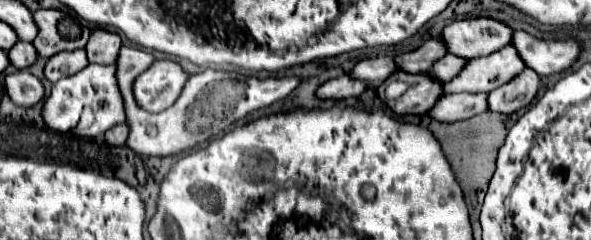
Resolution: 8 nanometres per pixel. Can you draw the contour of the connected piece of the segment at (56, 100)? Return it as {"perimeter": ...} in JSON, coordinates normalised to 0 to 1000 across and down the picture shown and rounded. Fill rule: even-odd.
{"perimeter":[[[152,267],[142,292],[135,292],[125,317],[105,325],[91,350],[85,400],[74,417],[74,508],[102,550],[132,550],[132,517],[139,492],[142,450],[156,450],[159,508],[149,542],[139,542],[139,567],[173,567],[183,533],[206,517],[213,500],[206,392],[200,383],[200,325],[196,325],[196,275],[166,275]]]}

